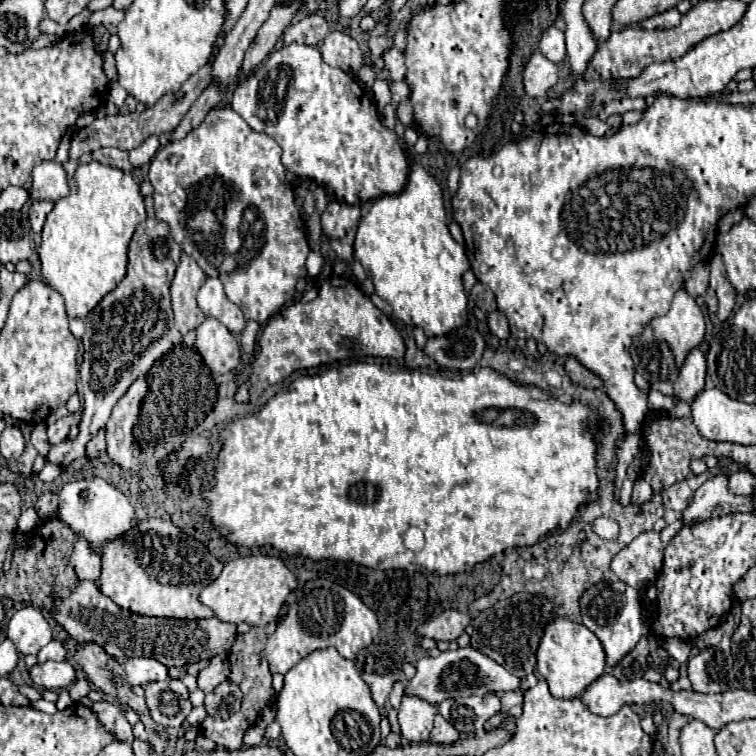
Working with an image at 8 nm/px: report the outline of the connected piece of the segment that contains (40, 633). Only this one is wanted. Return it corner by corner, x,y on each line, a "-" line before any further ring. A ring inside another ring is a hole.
23,606
11,616
7,638
21,654
37,654
51,642
51,626
39,608

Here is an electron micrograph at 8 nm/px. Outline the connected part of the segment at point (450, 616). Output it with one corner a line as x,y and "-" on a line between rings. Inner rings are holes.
447,610
443,614
439,614
437,618
429,620
427,624
419,626
415,630
417,636
427,636
427,638
433,638
435,642
439,640
447,640
447,642
453,642
461,636
461,632
465,630
465,626
469,624
469,616
463,614
463,612
457,612
457,610

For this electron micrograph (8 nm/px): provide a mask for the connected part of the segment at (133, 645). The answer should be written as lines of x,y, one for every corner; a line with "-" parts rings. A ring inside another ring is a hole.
79,580
75,586
71,586
71,594
67,598
55,598
53,602
55,602
53,618
79,644
95,642
113,658
151,656
163,662
167,668
185,666
205,658
213,658
217,654
225,654
229,652
237,636
235,624
225,624
219,622
217,618
203,618
203,620
147,618
133,614
129,610
121,610
107,596
103,596
97,584
91,580

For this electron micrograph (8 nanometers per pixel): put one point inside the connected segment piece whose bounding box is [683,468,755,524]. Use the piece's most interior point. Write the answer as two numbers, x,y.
713,498

